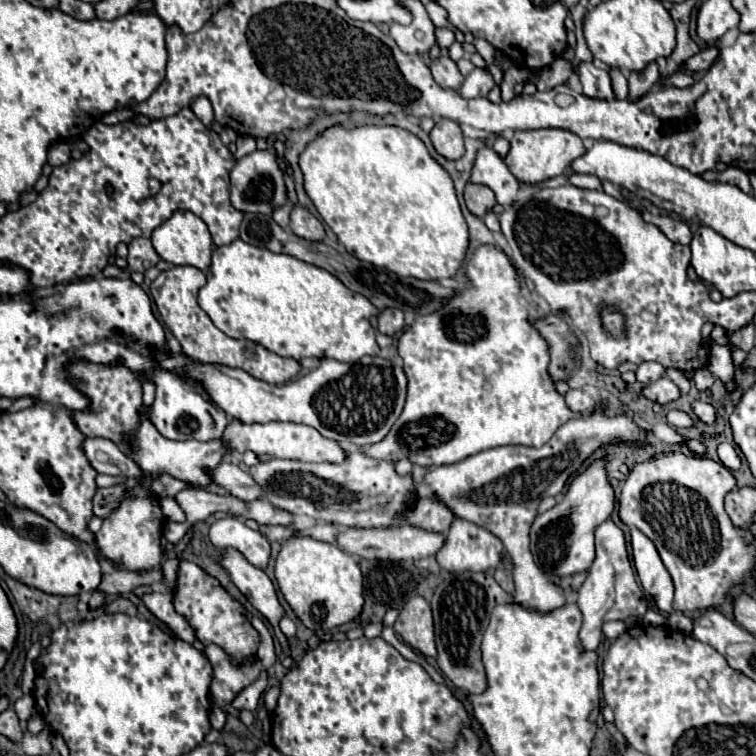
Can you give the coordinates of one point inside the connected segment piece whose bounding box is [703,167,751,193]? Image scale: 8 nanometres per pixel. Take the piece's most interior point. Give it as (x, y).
(732, 175)

